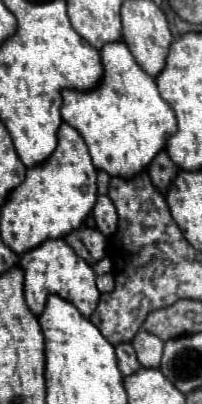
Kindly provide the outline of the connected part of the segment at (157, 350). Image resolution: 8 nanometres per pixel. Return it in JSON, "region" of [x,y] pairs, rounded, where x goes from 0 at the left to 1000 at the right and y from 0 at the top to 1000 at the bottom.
{"region":[[[688,817],[649,851],[678,871],[698,906],[718,906],[718,911],[777,911],[787,906],[797,871],[807,871],[807,842],[797,837],[777,837],[767,827],[738,827],[718,817]]]}

